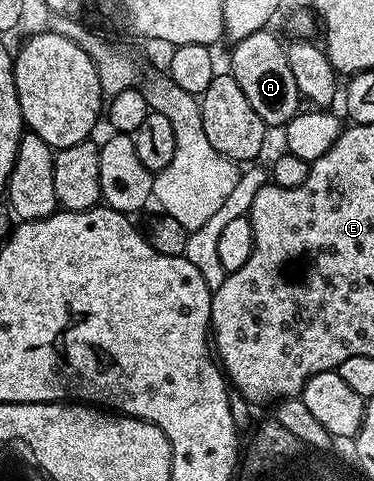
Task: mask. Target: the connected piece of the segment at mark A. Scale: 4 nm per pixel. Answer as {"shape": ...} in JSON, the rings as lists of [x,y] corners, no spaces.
{"shape":[[[265,30],[250,34],[250,38],[235,41],[233,48],[236,49],[232,52],[230,75],[238,82],[238,86],[242,86],[242,94],[246,94],[250,106],[254,106],[254,114],[258,114],[258,118],[262,118],[262,122],[269,129],[283,129],[302,108],[302,97],[298,90],[298,82],[294,82],[294,73],[290,70],[287,47],[283,43],[280,45],[279,38],[272,33],[272,30]]]}

